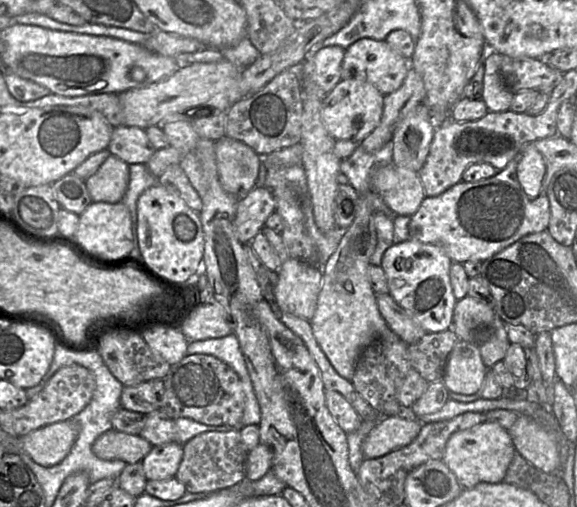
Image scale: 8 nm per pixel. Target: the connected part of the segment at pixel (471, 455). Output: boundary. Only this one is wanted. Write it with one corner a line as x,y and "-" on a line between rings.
483,422
452,434
446,443
442,461
455,475
460,486
463,489
470,489
479,483
503,482
515,451
507,430
497,423

